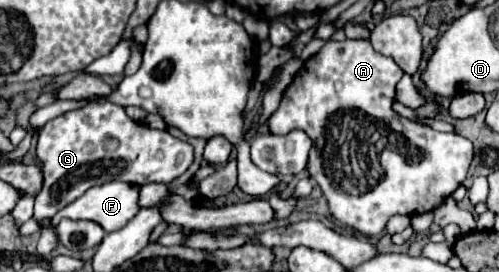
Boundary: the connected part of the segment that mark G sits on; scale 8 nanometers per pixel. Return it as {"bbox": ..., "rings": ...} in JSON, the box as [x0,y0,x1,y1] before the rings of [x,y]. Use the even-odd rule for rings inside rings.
{"bbox":[35,100,195,222],"rings":[[[89,100],[85,106],[65,112],[39,130],[37,160],[43,164],[45,184],[35,198],[37,222],[53,218],[57,210],[79,198],[93,186],[113,180],[143,186],[149,182],[169,184],[181,176],[195,160],[193,146],[173,138],[167,130],[141,128],[133,122],[123,106],[103,100]]]}

